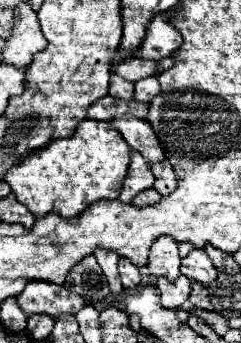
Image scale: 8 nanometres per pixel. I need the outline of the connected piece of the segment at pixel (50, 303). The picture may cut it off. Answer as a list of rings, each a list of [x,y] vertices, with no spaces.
[[[29,281],[23,293],[19,293],[17,303],[25,315],[45,313],[51,317],[77,313],[81,307],[85,307],[83,297],[75,297],[67,285],[55,285],[51,281]]]

